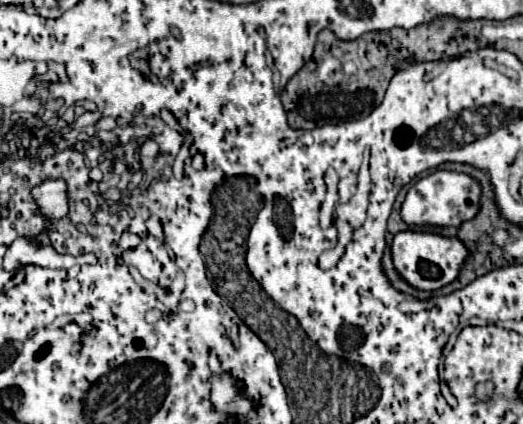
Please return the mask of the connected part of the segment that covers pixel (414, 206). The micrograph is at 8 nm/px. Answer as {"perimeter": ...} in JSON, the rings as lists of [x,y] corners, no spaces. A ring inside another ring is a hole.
{"perimeter":[[[435,171],[409,189],[401,205],[401,217],[409,225],[461,225],[479,213],[479,199],[481,185],[475,177],[459,171]]]}

